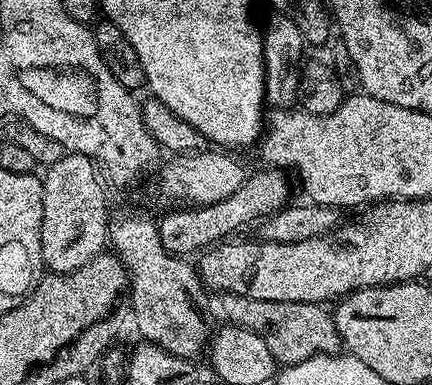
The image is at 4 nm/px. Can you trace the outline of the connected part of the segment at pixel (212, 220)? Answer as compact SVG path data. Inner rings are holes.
M265 167L264 172L256 172L245 175L244 182L230 198L222 198L222 202L213 204L202 204L199 206L182 206L169 216L159 217L158 227L162 246L172 256L181 258L191 257L191 252L195 254L203 253L205 250L235 237L239 228L247 226L251 220L255 222L263 221L265 218L273 216L275 212L280 212L289 203L288 200L288 180L283 171L278 168Z

